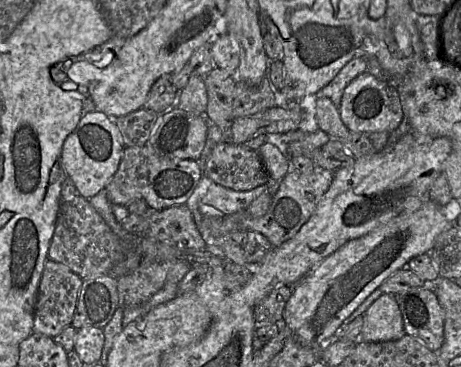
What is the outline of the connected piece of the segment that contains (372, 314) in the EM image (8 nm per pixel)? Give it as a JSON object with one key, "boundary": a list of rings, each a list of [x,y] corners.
{"boundary":[[[383,293],[364,313],[360,340],[388,342],[405,335],[403,320],[394,295]]]}

